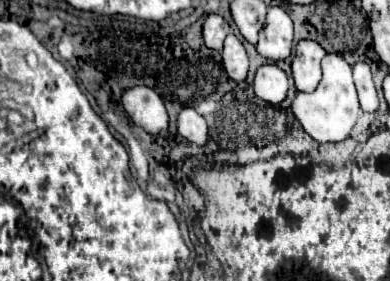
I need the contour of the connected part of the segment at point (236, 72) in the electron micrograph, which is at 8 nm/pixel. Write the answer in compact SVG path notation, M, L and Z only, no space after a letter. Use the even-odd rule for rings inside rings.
M229 34L223 48L223 66L235 82L243 82L249 72L249 58L241 44L241 40L235 34Z

